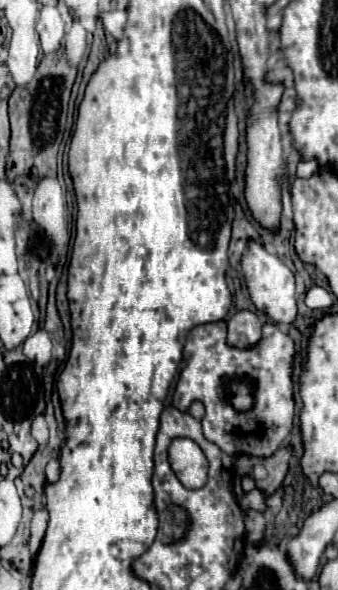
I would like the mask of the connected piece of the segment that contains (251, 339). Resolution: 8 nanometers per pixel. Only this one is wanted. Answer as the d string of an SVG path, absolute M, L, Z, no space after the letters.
M247 309L237 311L227 321L227 343L237 349L253 347L257 345L257 341L261 341L261 331L263 331L263 325L253 311L247 311Z

